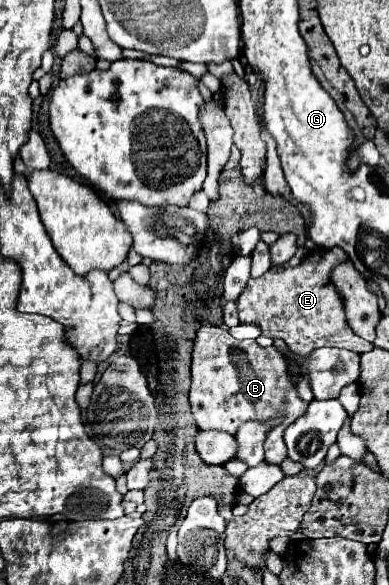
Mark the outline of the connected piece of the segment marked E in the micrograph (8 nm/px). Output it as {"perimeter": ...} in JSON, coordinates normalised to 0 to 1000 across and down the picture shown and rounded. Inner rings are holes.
{"perimeter":[[[810,422],[789,436],[794,439],[784,439],[763,456],[743,456],[717,467],[686,463],[661,477],[640,477],[635,491],[609,511],[614,552],[620,556],[650,552],[671,562],[676,573],[697,579],[728,579],[733,590],[763,610],[779,614],[799,610],[799,603],[825,593],[897,597],[923,607],[954,600],[959,586],[928,579],[892,556],[882,508],[871,508],[871,497],[861,494],[861,487],[851,487],[851,474],[846,474],[846,463],[861,460],[861,453],[892,450],[897,439],[871,422],[856,426]]]}

